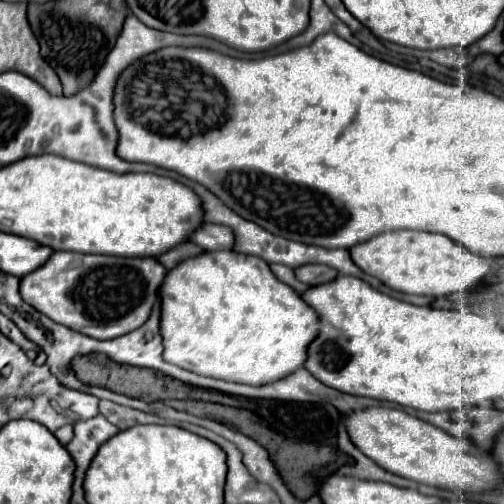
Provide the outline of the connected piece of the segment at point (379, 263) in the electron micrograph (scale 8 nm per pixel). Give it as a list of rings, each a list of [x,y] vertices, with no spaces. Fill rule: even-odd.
[[[390,230],[388,234],[378,234],[376,238],[370,238],[368,242],[360,242],[360,244],[352,246],[350,250],[352,250],[352,260],[366,274],[378,278],[380,282],[384,282],[386,286],[390,286],[394,290],[408,292],[408,294],[422,294],[422,296],[430,296],[430,298],[438,298],[438,296],[454,294],[454,292],[466,292],[470,288],[474,288],[482,280],[482,276],[488,272],[486,258],[472,254],[470,250],[452,242],[444,234],[428,234],[422,230]]]

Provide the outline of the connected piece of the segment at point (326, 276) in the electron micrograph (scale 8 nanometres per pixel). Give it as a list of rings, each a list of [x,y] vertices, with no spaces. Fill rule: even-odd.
[[[308,264],[308,266],[298,266],[294,270],[296,278],[300,278],[300,282],[308,284],[308,286],[318,286],[324,282],[330,282],[338,276],[336,270],[332,270],[330,266],[320,266],[320,264]]]

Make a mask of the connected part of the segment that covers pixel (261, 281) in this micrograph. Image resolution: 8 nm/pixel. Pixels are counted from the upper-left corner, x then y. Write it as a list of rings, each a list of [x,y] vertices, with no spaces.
[[[234,250],[204,252],[196,258],[188,258],[188,262],[182,262],[176,270],[168,270],[160,284],[160,298],[164,360],[200,376],[252,386],[280,380],[304,366],[306,348],[318,334],[318,314],[300,294],[284,286],[262,258],[236,254]]]

